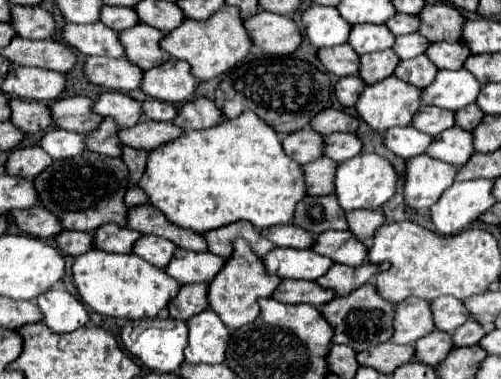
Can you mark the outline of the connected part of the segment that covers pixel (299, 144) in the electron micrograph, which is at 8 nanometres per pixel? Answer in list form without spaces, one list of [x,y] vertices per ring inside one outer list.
[[[303,128],[303,130],[283,136],[281,144],[283,144],[285,154],[291,156],[291,160],[295,160],[299,164],[307,164],[307,162],[313,162],[321,156],[323,136],[309,130],[309,128]]]

